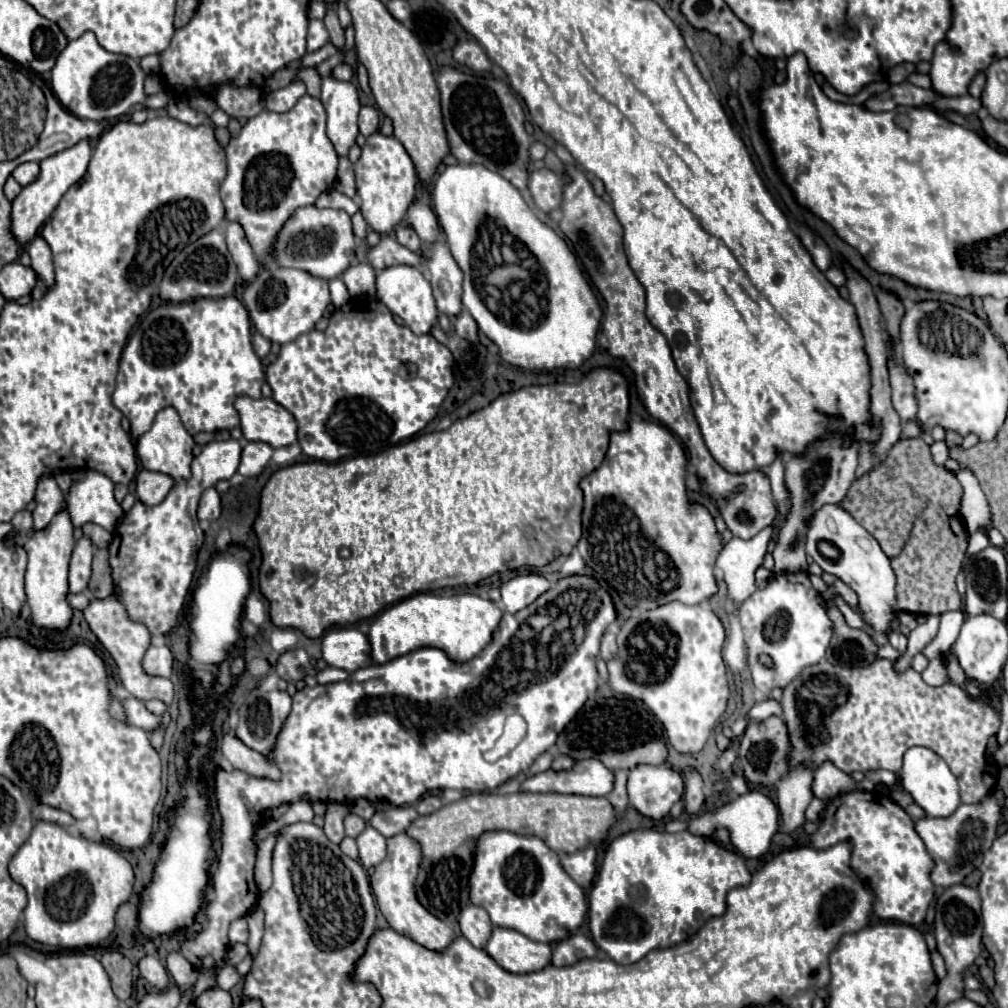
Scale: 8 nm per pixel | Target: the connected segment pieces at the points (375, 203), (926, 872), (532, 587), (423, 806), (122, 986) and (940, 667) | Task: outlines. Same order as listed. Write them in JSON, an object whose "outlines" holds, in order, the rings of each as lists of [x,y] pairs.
{"outlines":[[[[375,133],[367,137],[363,153],[355,165],[355,179],[357,179],[357,197],[361,203],[359,207],[367,225],[381,235],[393,233],[407,215],[417,185],[415,167],[405,147],[393,135],[385,137],[381,133]]],[[[847,791],[829,801],[819,819],[819,831],[811,837],[811,845],[825,849],[845,839],[853,841],[851,867],[861,879],[867,879],[875,891],[873,915],[919,927],[935,897],[935,885],[929,877],[933,859],[915,833],[913,819],[887,795]]],[[[537,573],[513,577],[505,585],[501,585],[503,607],[509,613],[517,613],[517,611],[525,609],[527,605],[531,605],[549,587],[551,587],[551,583],[543,575],[537,575]]],[[[427,795],[417,801],[417,811],[419,811],[419,815],[429,815],[429,813],[437,811],[441,805],[443,805],[443,801],[439,795]]],[[[105,951],[103,957],[101,957],[101,965],[105,967],[105,971],[111,977],[115,995],[121,1001],[129,999],[131,997],[131,991],[133,991],[133,983],[131,983],[133,965],[131,965],[131,961],[125,955],[117,953],[117,951]]],[[[929,661],[927,669],[921,675],[923,675],[925,683],[941,685],[947,679],[947,665],[945,665],[945,661]]]]}

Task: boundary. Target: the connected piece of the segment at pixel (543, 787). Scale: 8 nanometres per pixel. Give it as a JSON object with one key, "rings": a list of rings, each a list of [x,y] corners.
{"rings":[[[581,759],[569,771],[547,769],[525,777],[519,791],[531,793],[575,793],[605,797],[613,789],[613,773],[599,759]]]}

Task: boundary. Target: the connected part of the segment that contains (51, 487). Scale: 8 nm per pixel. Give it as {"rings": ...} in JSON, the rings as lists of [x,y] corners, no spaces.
{"rings":[[[43,475],[37,483],[35,493],[35,509],[33,509],[33,527],[43,529],[51,521],[51,517],[65,507],[63,491],[57,487],[53,475]]]}

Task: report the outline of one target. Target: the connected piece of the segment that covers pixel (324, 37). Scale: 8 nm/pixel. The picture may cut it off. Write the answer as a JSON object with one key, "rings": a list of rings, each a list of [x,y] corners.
{"rings":[[[313,19],[309,21],[307,33],[307,51],[314,52],[323,47],[329,41],[329,33],[323,25],[323,20]]]}

